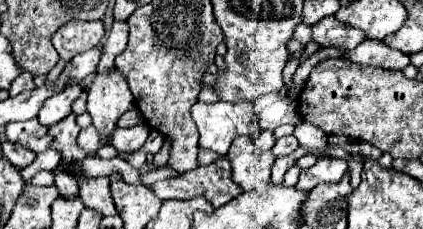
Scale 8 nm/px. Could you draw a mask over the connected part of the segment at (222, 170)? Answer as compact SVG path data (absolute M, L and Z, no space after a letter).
M226 156L208 166L198 166L196 170L182 172L176 178L160 180L152 186L152 190L162 200L190 200L194 196L204 196L216 208L242 194L242 188L232 180L232 168Z

